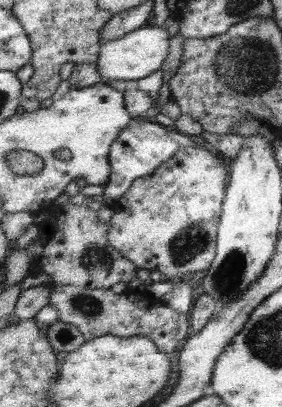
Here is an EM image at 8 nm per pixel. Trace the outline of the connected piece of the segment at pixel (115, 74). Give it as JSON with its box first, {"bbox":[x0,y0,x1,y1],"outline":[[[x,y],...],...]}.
{"bbox":[96,26,169,80],"outline":[[[145,26],[129,34],[102,44],[96,65],[101,76],[107,80],[141,80],[161,70],[163,62],[169,56],[169,30],[165,26]]]}

